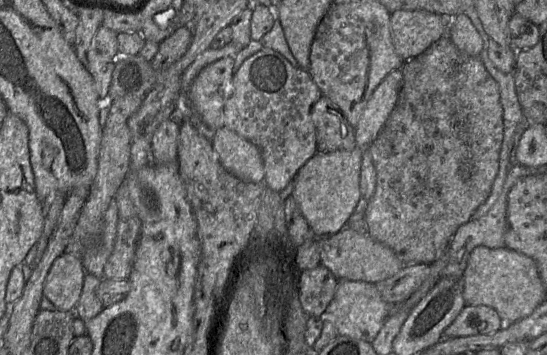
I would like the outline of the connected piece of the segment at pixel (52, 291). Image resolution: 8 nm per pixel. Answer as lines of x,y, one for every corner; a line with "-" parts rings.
64,252
54,260
46,276
43,296
58,310
74,311
82,294
85,274
82,260

